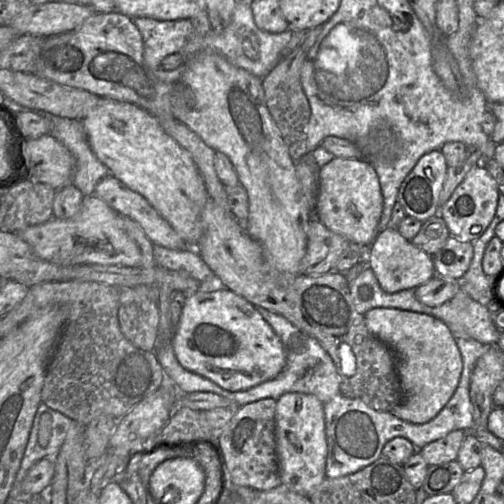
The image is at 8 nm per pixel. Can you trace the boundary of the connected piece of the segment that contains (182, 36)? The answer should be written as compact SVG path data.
M138 17L134 19L142 35L144 43L144 62L151 70L161 69L161 62L169 55L179 53L190 39L197 34L189 19L160 21L152 18Z

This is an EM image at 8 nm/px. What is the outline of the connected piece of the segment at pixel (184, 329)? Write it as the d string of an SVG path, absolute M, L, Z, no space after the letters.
M225 287L187 296L172 343L184 368L230 392L247 390L273 379L286 364L281 339L257 307Z

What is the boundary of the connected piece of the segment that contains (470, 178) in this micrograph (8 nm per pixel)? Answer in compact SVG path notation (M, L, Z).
M483 164L474 166L456 187L449 200L439 209L450 235L462 242L474 243L491 223L497 208L497 183Z

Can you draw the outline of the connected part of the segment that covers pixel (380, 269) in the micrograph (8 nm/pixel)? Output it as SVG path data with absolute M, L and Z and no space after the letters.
M392 227L378 233L371 244L368 266L374 272L381 288L387 293L416 289L435 275L433 257L404 238L397 229Z

